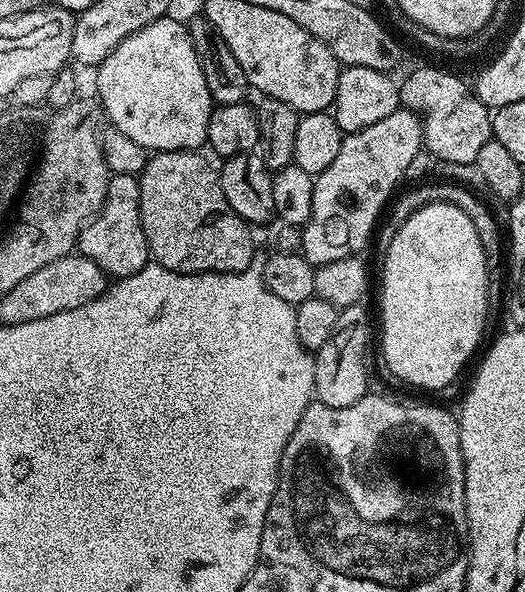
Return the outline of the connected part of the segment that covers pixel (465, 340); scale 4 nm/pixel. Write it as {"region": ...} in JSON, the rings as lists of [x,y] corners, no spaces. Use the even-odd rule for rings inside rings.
{"region":[[[428,202],[398,228],[382,258],[380,326],[384,329],[384,362],[406,385],[440,390],[459,376],[490,317],[490,275],[478,228],[462,208]]]}

